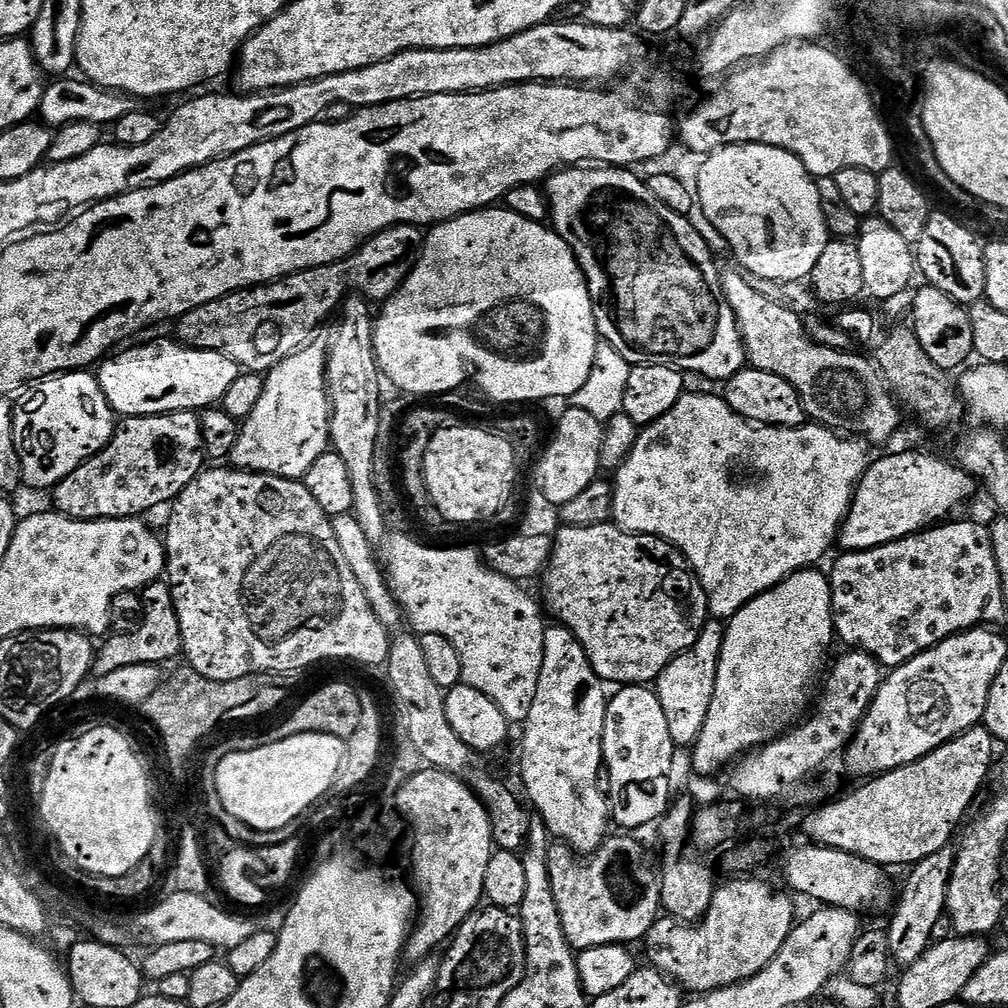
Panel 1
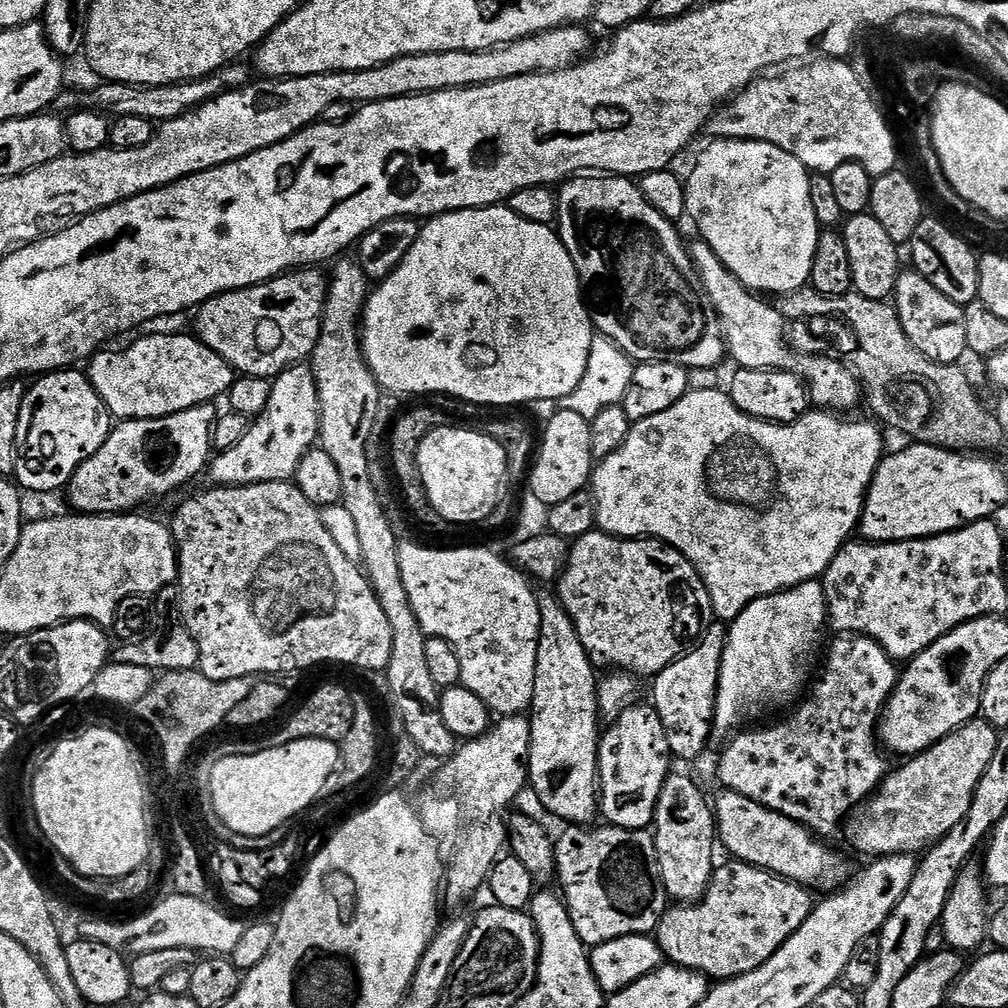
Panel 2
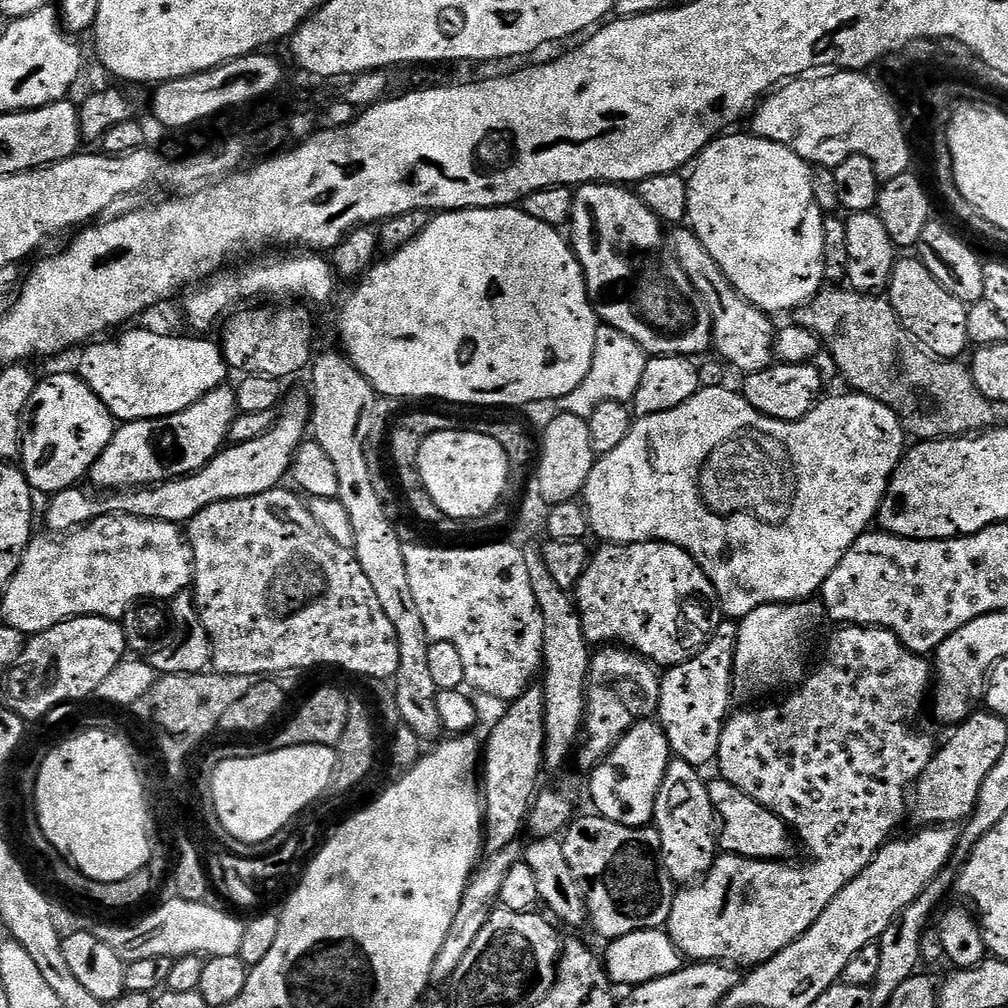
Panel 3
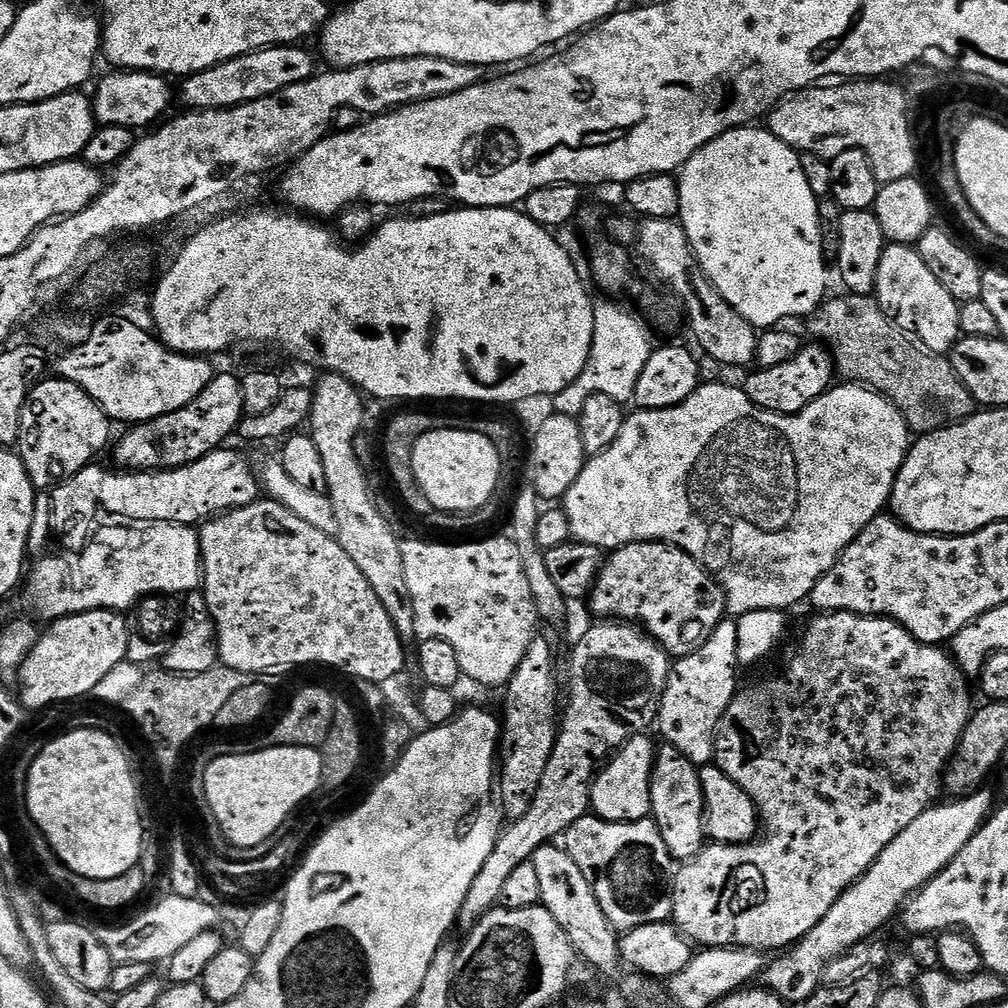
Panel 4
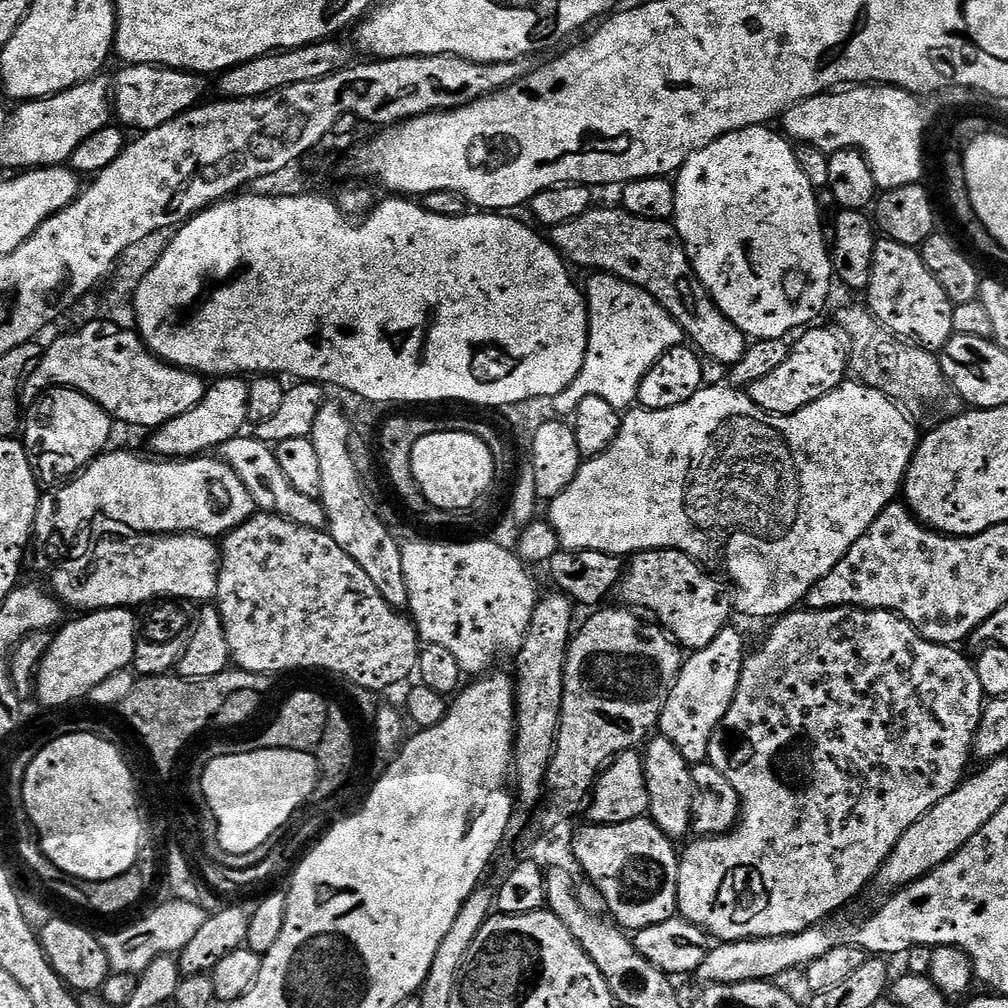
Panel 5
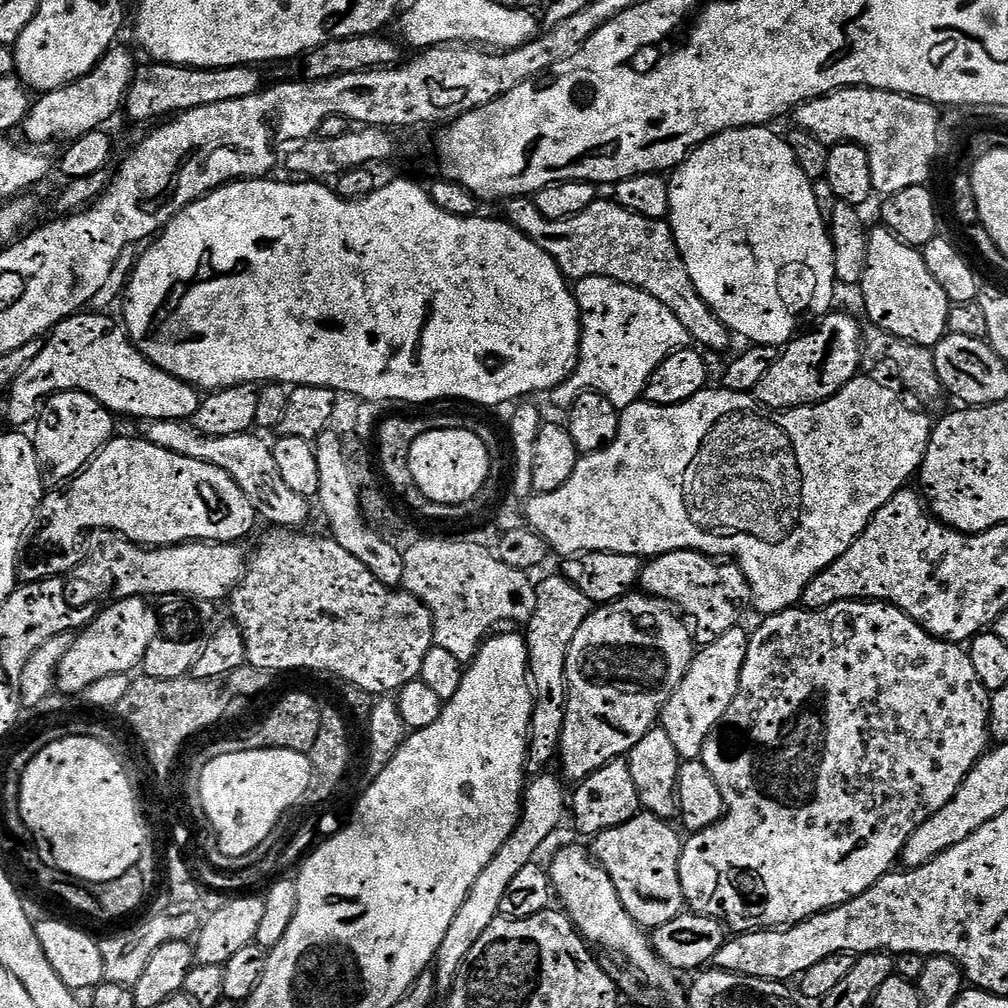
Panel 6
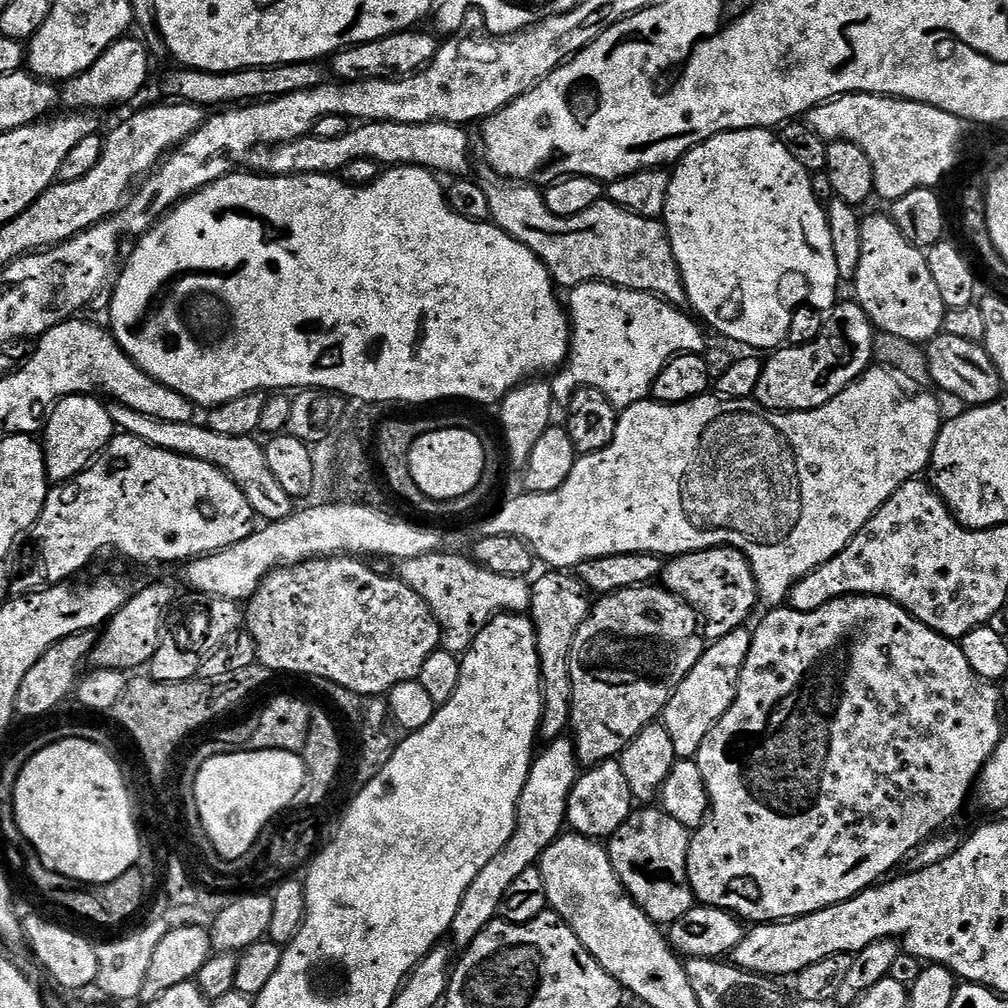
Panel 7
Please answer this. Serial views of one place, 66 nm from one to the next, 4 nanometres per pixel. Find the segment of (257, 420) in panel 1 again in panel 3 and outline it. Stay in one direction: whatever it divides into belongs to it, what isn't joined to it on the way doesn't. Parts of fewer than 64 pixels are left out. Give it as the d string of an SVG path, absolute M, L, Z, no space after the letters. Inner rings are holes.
M292 392L289 396L287 393L282 400L282 411L269 432L262 434L262 438L225 447L199 472L136 491L121 490L107 497L108 504L96 496L87 496L80 486L57 492L49 499L52 501L49 502L48 513L44 516L48 523L47 531L52 534L66 534L77 526L88 524L96 517L107 516L109 513L183 525L194 519L207 504L246 498L281 487L283 480L280 479L289 475L292 458L309 435L311 415L312 405L305 393L304 396L300 392Z

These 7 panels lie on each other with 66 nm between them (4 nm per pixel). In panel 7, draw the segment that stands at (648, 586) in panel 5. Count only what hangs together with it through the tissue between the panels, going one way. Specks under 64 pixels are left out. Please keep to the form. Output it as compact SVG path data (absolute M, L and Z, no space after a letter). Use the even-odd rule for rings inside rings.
M707 548L701 552L687 552L685 556L671 557L665 563L662 584L668 591L679 596L681 600L685 600L696 611L697 616L704 623L702 628L703 635L709 641L722 638L736 628L745 627L749 623L747 621L748 615L755 608L758 608L756 579L752 573L752 567L748 565L748 560L737 548Z

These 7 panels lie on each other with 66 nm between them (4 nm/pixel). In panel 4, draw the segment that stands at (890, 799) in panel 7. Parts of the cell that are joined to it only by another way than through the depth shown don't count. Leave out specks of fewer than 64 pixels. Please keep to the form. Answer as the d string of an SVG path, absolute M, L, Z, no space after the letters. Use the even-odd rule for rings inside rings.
M830 612L815 618L817 620L809 622L800 640L800 653L789 662L784 676L752 684L749 688L741 687L716 727L715 767L725 772L755 802L763 827L769 828L772 833L769 836L761 835L750 844L709 843L693 860L681 867L684 868L681 872L679 869L675 873L671 923L693 945L704 948L752 948L755 952L768 954L768 951L779 953L799 944L806 934L810 934L810 930L814 930L814 926L818 926L818 922L822 922L822 918L826 918L826 914L830 914L830 906L838 902L841 894L868 873L882 850L886 850L886 846L890 846L890 842L894 842L894 838L898 838L898 834L902 834L902 830L906 830L906 826L910 826L918 814L933 807L937 799L936 791L942 788L942 777L956 755L968 719L972 717L974 703L968 693L969 681L943 647L919 644L895 620L883 616Z

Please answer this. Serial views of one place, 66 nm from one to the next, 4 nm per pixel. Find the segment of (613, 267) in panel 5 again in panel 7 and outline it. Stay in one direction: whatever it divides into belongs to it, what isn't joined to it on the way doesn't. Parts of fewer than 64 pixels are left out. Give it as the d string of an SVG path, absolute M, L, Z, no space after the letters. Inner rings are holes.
M505 178L492 179L494 180L484 184L486 198L490 198L491 223L513 236L518 242L522 242L530 250L534 250L536 257L548 267L548 273L561 289L571 290L577 288L579 284L596 281L601 284L616 284L620 288L639 292L653 292L655 296L661 296L663 300L677 306L685 303L682 274L678 270L678 262L674 258L668 232L660 220L630 214L607 198L590 206L590 210L582 210L582 214L559 216L548 209L548 203L545 202L543 191L539 187L528 182L513 182Z

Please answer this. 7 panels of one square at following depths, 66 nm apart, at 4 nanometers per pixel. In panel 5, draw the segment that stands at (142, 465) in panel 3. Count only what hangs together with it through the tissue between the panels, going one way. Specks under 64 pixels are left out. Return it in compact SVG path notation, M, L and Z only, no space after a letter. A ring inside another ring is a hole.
M226 376L215 381L216 384L207 389L194 410L186 410L186 414L178 414L178 418L170 418L161 428L151 433L152 448L160 458L196 458L218 450L226 442L241 435L248 424L248 407L250 406L249 381L238 376Z

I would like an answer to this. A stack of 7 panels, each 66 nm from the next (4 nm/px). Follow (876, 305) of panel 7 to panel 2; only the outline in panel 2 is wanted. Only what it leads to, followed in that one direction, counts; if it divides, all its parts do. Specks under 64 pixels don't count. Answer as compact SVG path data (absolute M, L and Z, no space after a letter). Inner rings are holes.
M901 271L894 293L894 307L906 338L910 338L910 342L914 342L926 358L939 364L959 365L960 359L969 355L964 305L950 302L950 298L946 298L946 294L942 294L942 290L935 288L931 282L926 282L920 272Z

